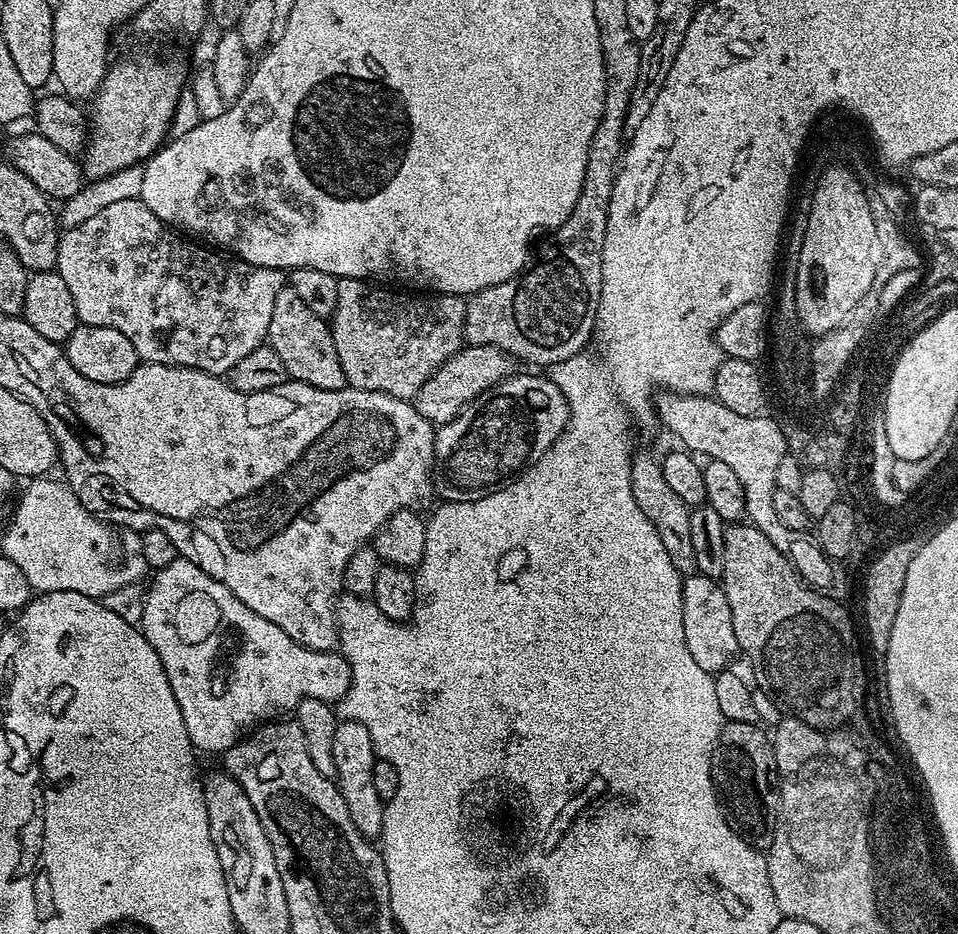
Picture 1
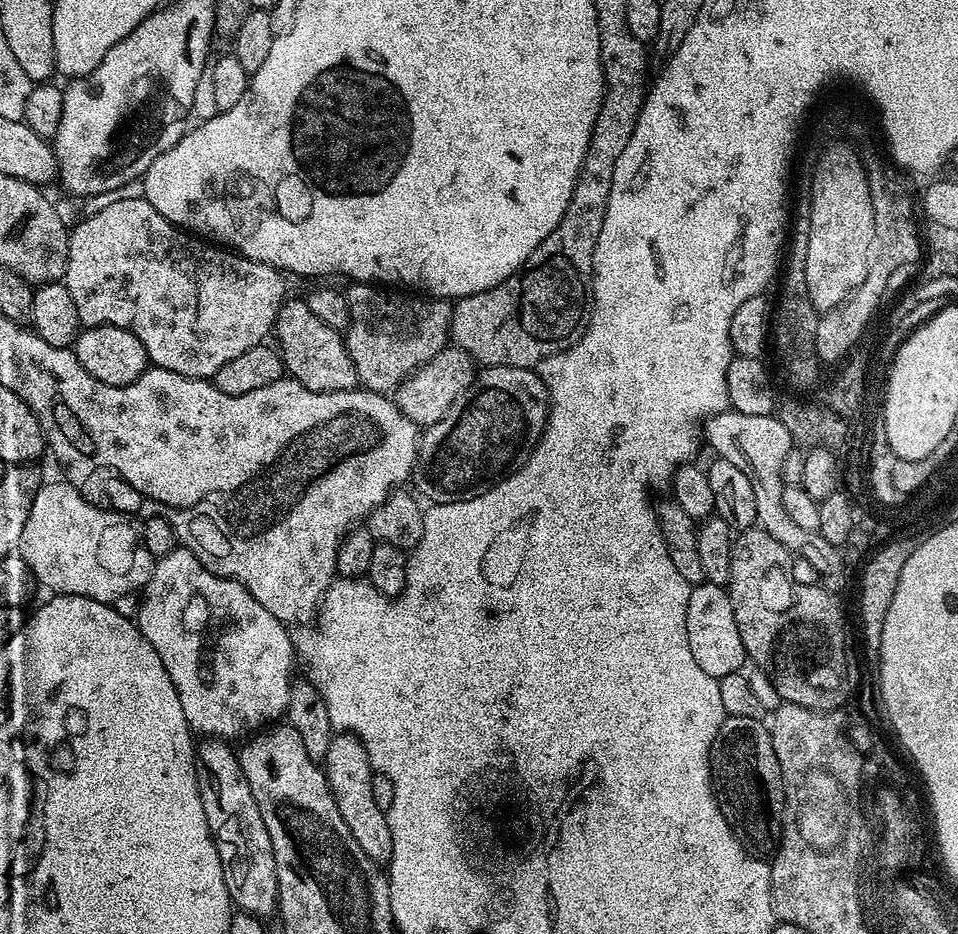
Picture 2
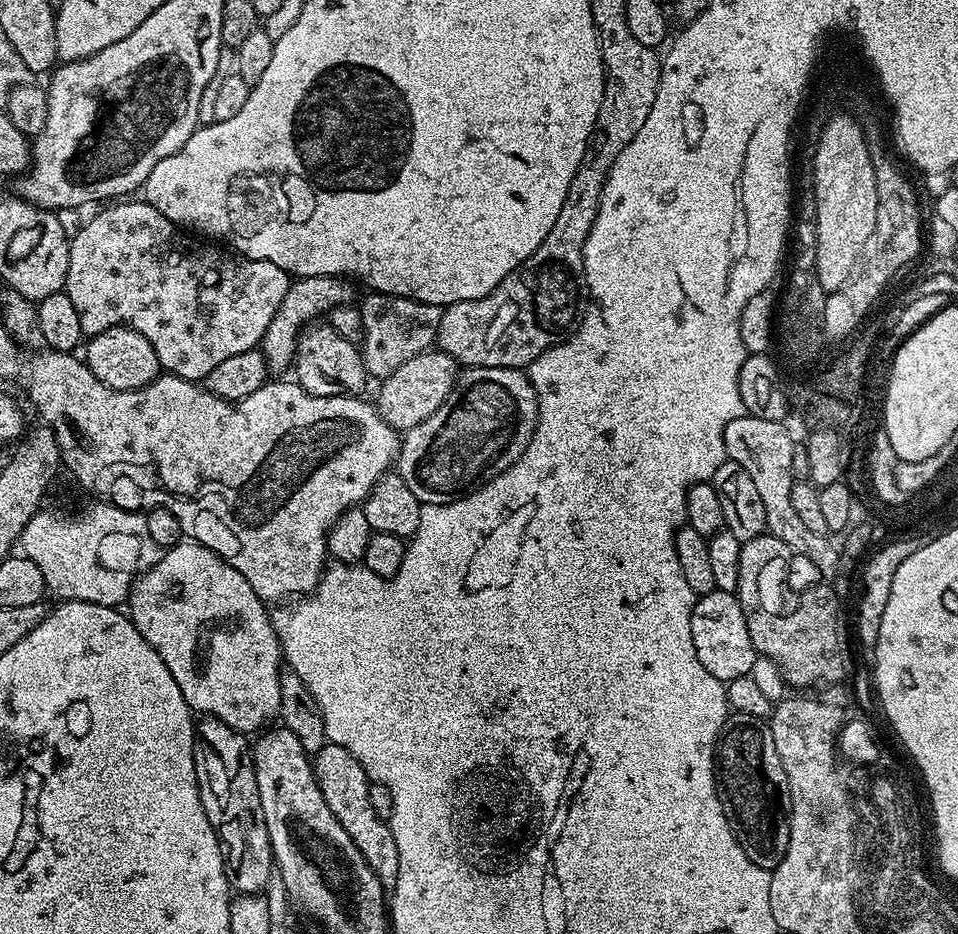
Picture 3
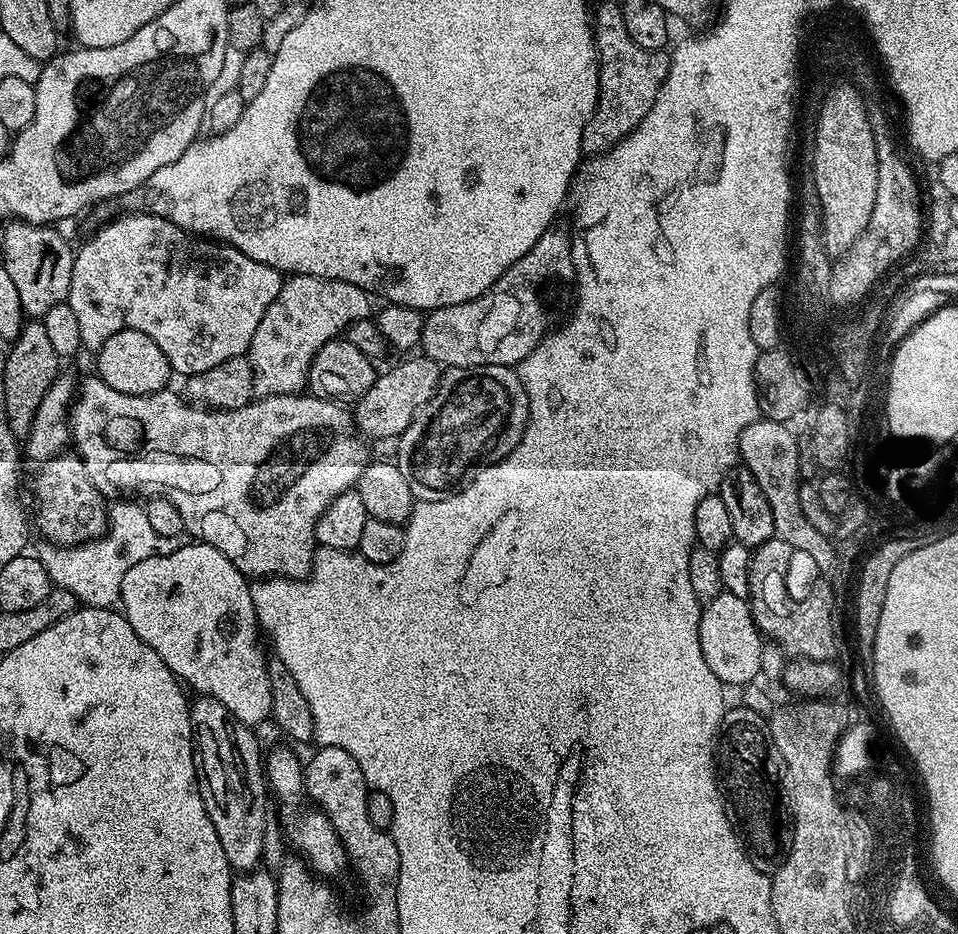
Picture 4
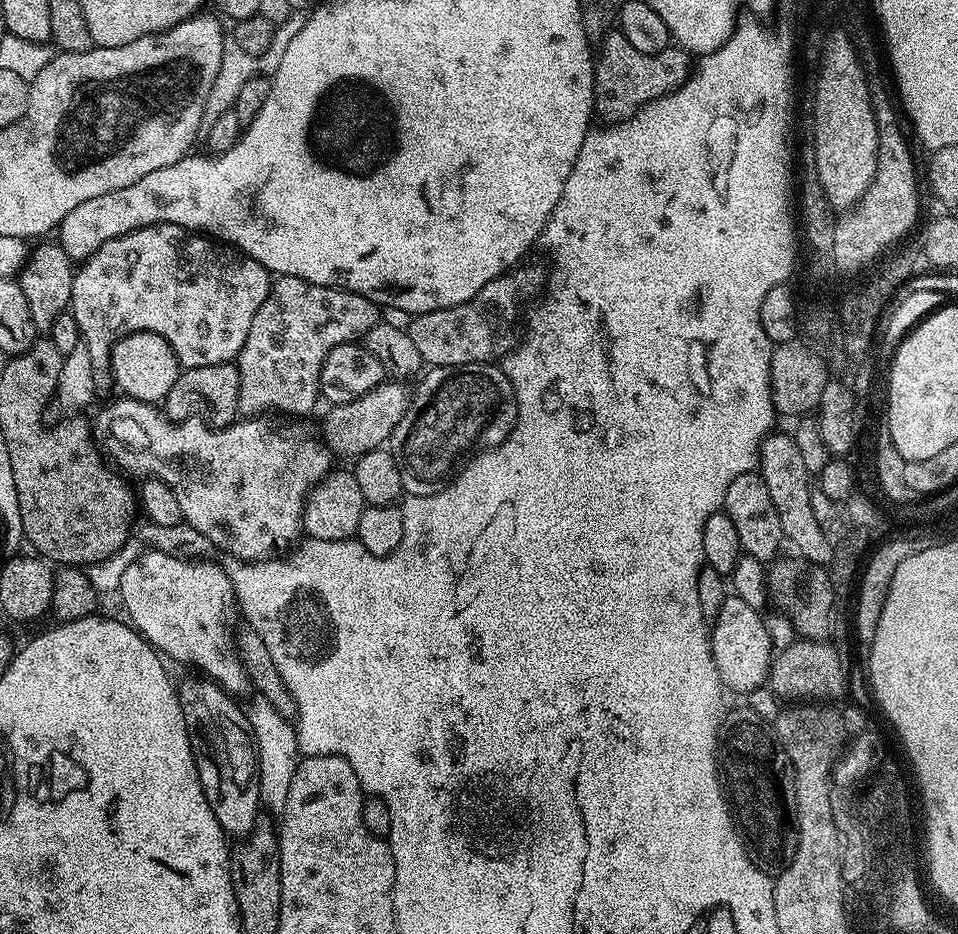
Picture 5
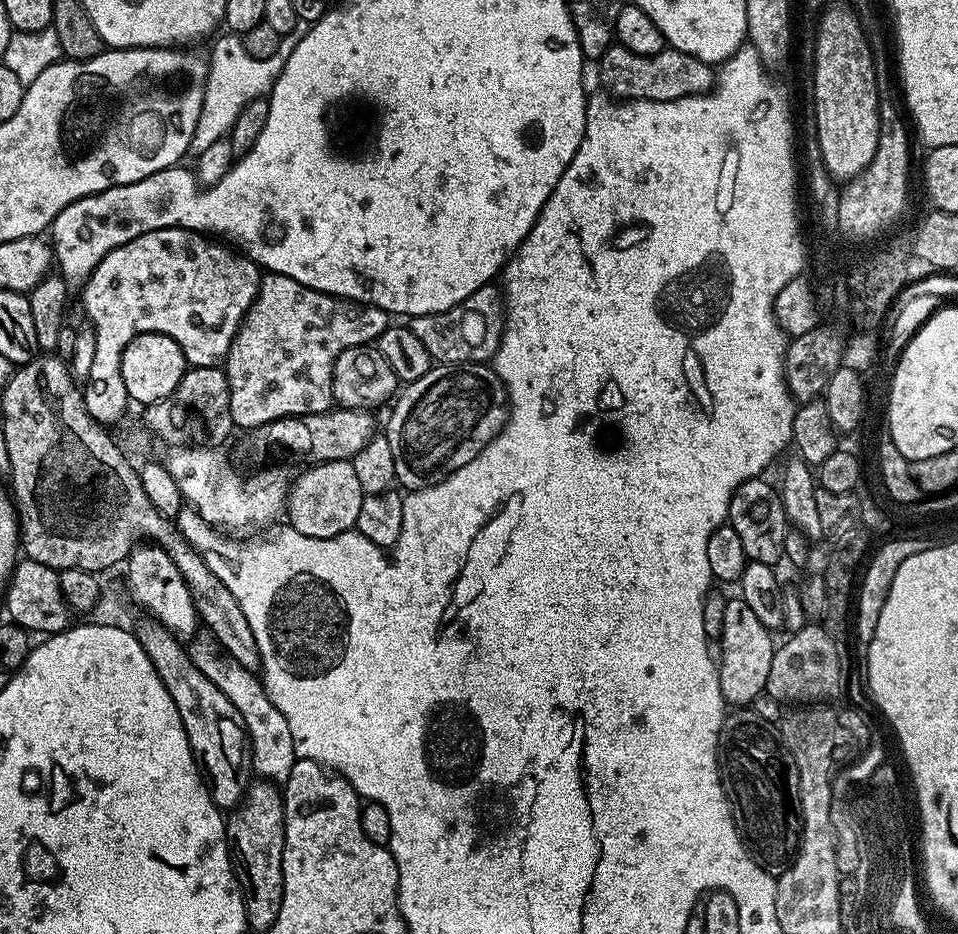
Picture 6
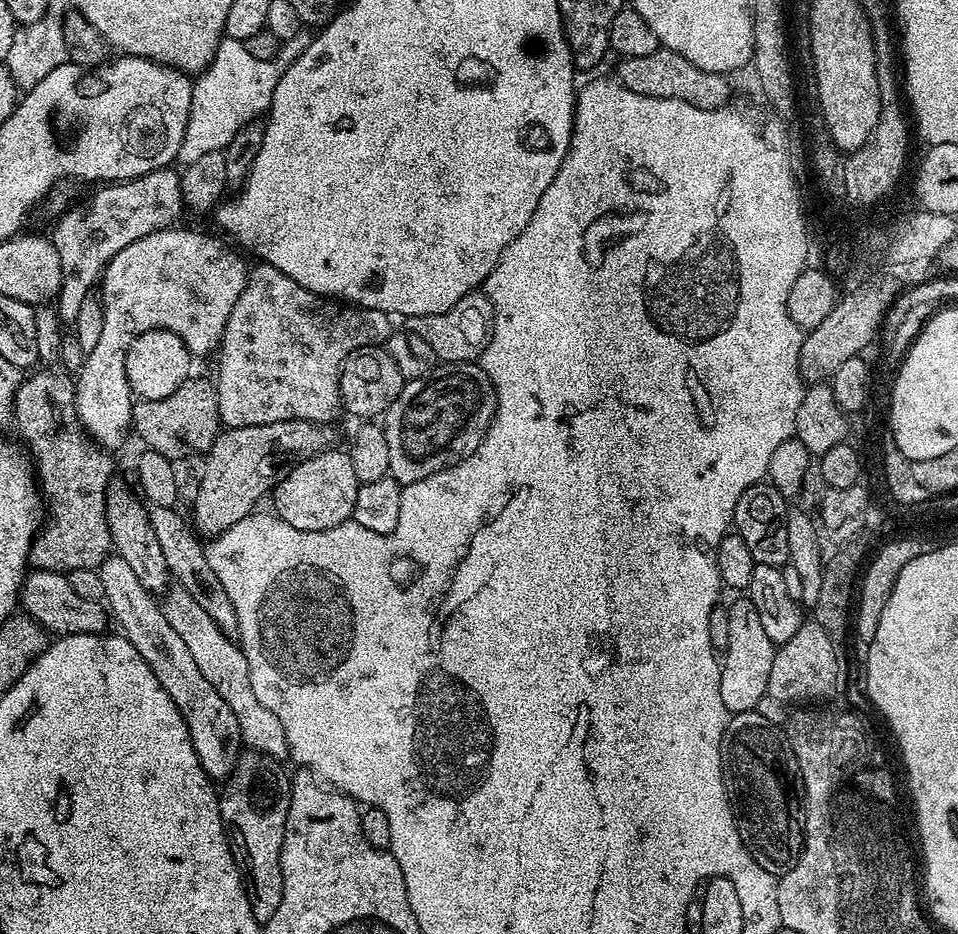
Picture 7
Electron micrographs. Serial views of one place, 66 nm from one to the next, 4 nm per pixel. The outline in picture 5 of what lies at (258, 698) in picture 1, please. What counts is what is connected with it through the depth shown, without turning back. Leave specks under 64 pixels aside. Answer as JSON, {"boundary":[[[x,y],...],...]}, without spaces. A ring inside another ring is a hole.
{"boundary":[[[144,550],[134,562],[130,562],[130,566],[124,568],[118,595],[128,611],[127,619],[132,627],[169,661],[172,659],[180,664],[189,664],[192,670],[203,674],[207,679],[215,680],[229,694],[249,691],[250,681],[240,660],[234,628],[228,625],[232,608],[234,612],[236,604],[236,592],[232,589],[227,572],[219,563],[195,564],[192,560],[183,560],[180,554],[169,554],[164,550]]]}

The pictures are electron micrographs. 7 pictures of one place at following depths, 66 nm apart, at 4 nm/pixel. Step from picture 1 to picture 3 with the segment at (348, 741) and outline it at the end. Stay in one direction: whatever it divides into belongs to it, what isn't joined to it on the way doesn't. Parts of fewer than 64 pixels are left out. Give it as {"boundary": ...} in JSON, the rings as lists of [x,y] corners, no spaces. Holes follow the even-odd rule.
{"boundary":[[[325,743],[323,750],[315,753],[314,767],[316,784],[322,790],[322,798],[326,798],[326,806],[334,810],[334,818],[342,822],[354,846],[358,846],[362,858],[376,871],[376,876],[383,882],[385,889],[395,888],[400,861],[398,846],[394,842],[391,823],[378,818],[378,814],[374,814],[374,806],[370,806],[370,781],[358,758],[354,758],[354,754],[342,746]]]}

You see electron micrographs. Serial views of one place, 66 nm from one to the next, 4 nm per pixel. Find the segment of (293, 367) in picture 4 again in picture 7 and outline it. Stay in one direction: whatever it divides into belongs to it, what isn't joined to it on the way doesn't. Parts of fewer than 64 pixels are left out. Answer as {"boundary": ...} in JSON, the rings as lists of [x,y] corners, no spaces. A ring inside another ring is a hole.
{"boundary":[[[260,262],[257,268],[253,267],[248,273],[248,284],[242,290],[242,298],[234,306],[230,314],[230,322],[226,322],[224,338],[220,341],[218,355],[220,355],[220,377],[214,380],[216,386],[216,397],[218,398],[218,408],[220,410],[220,423],[224,428],[241,428],[242,426],[262,426],[270,422],[286,422],[287,420],[305,420],[315,424],[332,424],[336,415],[341,415],[342,405],[340,402],[340,372],[344,369],[344,364],[348,357],[359,348],[369,346],[380,346],[387,341],[394,331],[393,317],[389,313],[377,308],[362,308],[347,302],[337,302],[327,296],[319,296],[306,286],[298,286],[294,278],[282,274],[274,266]]]}

